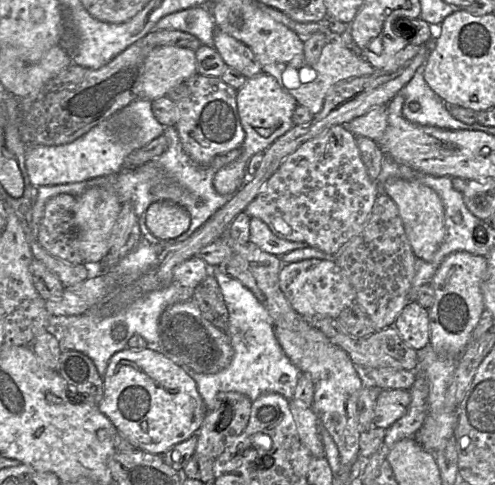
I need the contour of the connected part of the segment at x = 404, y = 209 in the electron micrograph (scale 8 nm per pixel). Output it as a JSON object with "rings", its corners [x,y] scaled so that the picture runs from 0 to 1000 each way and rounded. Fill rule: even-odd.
{"rings":[[[810,367],[784,371],[772,396],[802,425],[828,507],[842,530],[871,538],[899,491],[897,425],[885,400],[869,386]]]}

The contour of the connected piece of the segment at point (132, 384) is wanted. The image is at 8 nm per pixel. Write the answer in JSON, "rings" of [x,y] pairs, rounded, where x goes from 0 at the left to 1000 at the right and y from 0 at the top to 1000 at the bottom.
{"rings":[[[253,718],[234,726],[220,742],[208,777],[208,819],[198,843],[277,926],[329,938],[356,915],[398,895],[420,843],[402,810],[394,784],[317,718]]]}

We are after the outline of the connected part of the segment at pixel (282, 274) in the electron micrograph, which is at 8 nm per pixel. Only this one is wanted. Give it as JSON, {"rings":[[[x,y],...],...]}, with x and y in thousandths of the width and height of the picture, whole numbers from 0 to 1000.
{"rings":[[[624,534],[576,544],[564,561],[564,590],[588,633],[614,658],[659,652],[677,658],[691,639],[717,625],[717,598],[675,536]]]}

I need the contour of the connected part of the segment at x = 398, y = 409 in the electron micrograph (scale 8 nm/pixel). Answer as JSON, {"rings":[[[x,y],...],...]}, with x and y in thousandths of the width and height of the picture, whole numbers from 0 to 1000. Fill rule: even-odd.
{"rings":[[[764,804],[756,841],[754,876],[782,887],[820,852],[828,829],[830,816],[822,804]]]}

